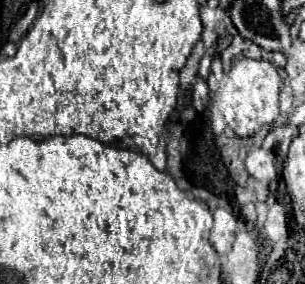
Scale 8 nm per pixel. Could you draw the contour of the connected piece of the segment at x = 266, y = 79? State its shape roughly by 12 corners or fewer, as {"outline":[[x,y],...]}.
{"outline":[[234,60],[218,104],[240,138],[278,118],[270,62]]}

